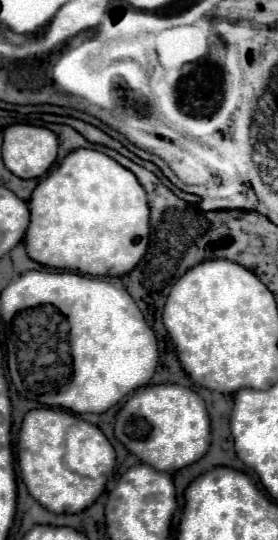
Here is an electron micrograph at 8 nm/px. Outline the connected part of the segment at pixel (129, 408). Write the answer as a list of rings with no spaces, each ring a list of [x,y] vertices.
[[[156,384],[138,388],[132,394],[118,412],[114,434],[144,464],[160,472],[176,472],[206,454],[210,446],[210,418],[204,400],[194,390],[178,384]]]

